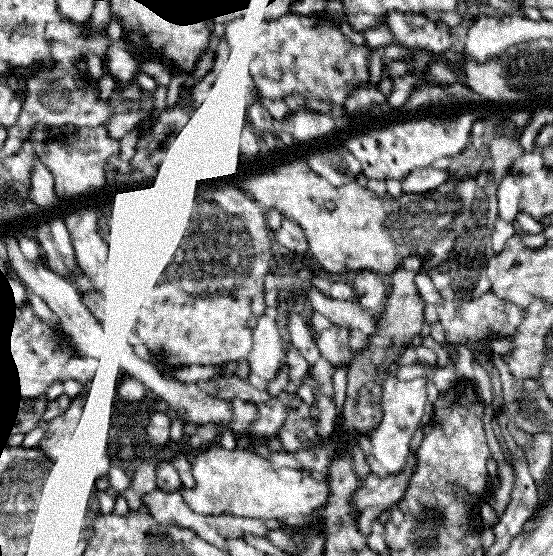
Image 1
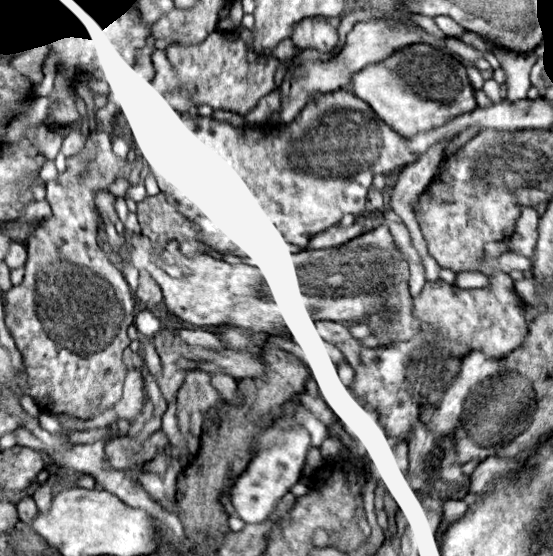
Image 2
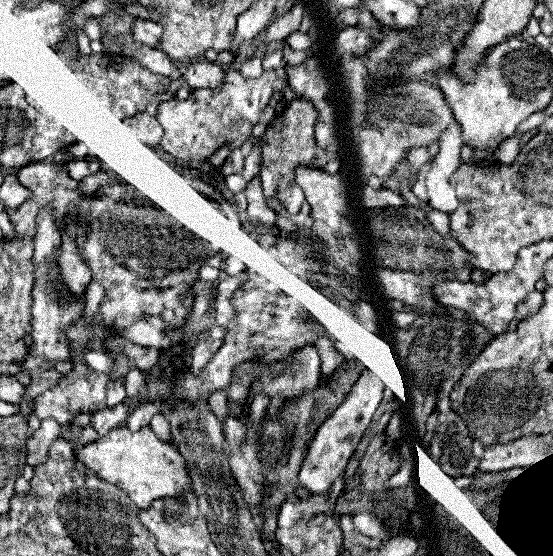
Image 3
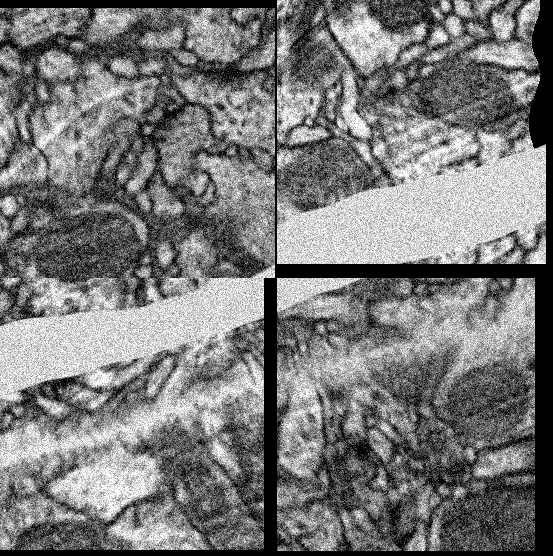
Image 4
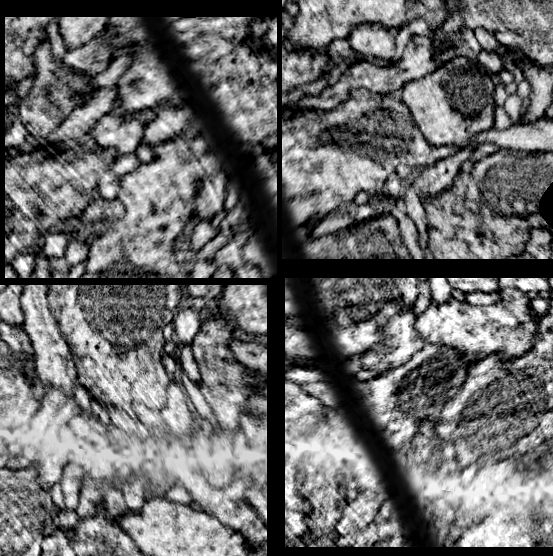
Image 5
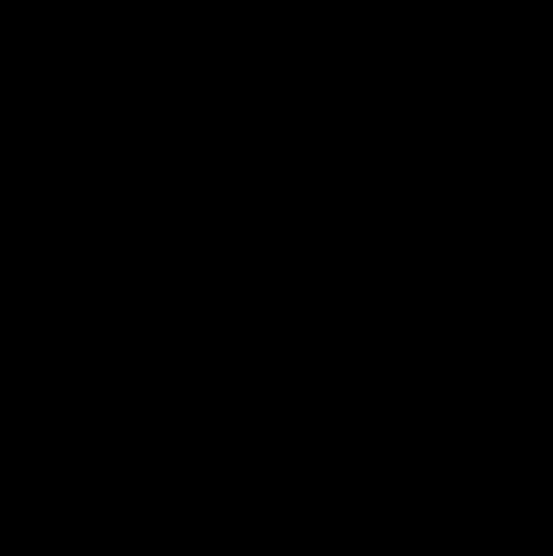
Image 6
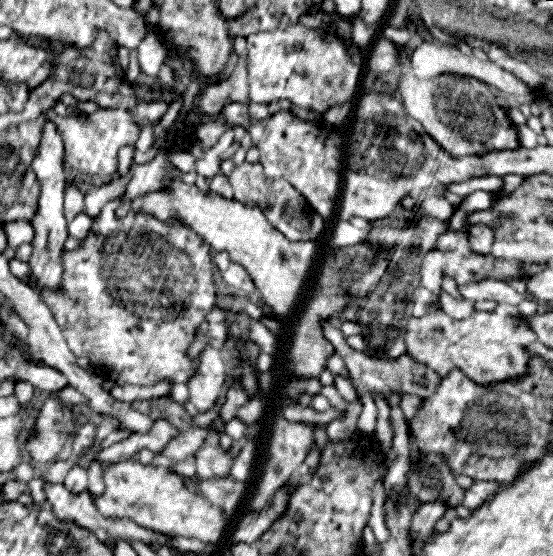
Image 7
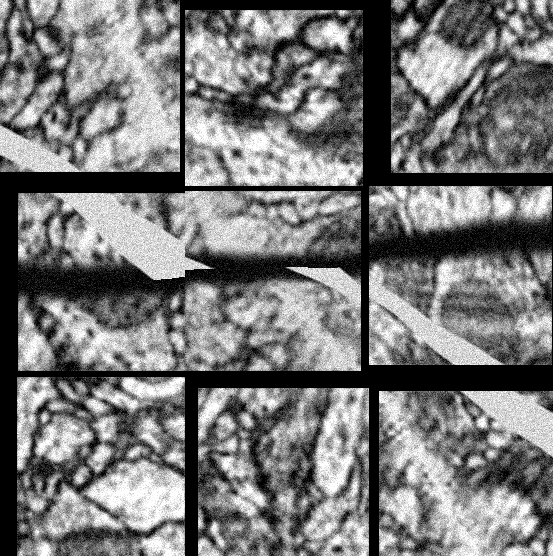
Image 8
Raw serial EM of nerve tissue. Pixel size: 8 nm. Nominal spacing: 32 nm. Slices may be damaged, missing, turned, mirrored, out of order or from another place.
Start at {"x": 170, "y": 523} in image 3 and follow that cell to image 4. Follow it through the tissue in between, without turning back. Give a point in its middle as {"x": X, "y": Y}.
{"x": 156, "y": 531}

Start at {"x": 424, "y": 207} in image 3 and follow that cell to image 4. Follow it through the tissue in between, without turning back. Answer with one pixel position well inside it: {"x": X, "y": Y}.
{"x": 363, "y": 150}

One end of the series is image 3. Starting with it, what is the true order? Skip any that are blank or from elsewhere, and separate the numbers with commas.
3, 4, 8, 5, 2, 1, 7

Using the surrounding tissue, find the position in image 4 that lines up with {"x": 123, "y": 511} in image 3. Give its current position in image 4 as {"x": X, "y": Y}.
{"x": 90, "y": 533}

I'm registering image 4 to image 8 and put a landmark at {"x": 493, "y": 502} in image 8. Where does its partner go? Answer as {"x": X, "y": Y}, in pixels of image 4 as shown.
{"x": 467, "y": 536}

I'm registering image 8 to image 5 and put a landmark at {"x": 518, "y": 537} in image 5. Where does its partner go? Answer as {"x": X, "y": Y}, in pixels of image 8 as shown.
{"x": 523, "y": 491}

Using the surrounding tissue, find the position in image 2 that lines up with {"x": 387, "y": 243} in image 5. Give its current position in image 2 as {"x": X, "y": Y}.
{"x": 383, "y": 248}

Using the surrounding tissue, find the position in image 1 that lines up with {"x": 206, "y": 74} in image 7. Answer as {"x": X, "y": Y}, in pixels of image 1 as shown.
{"x": 190, "y": 69}

